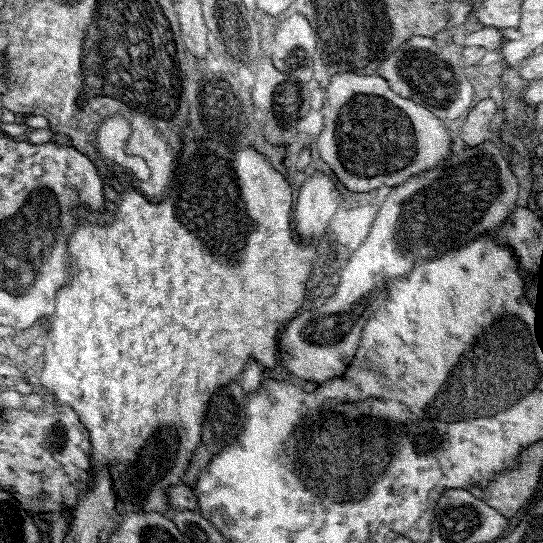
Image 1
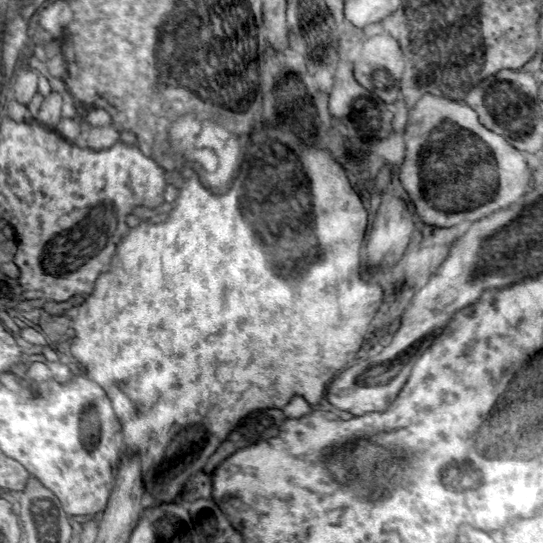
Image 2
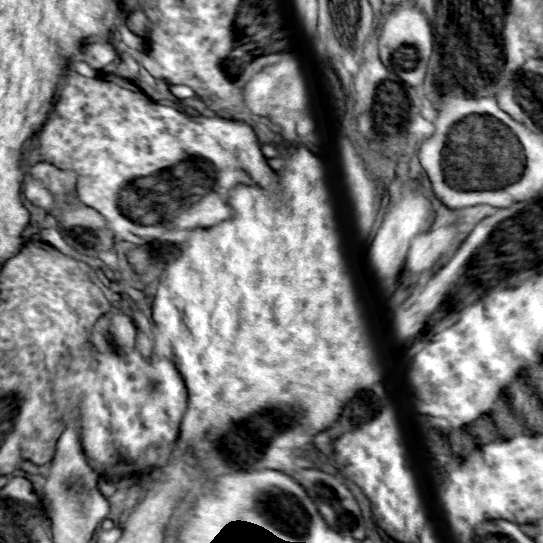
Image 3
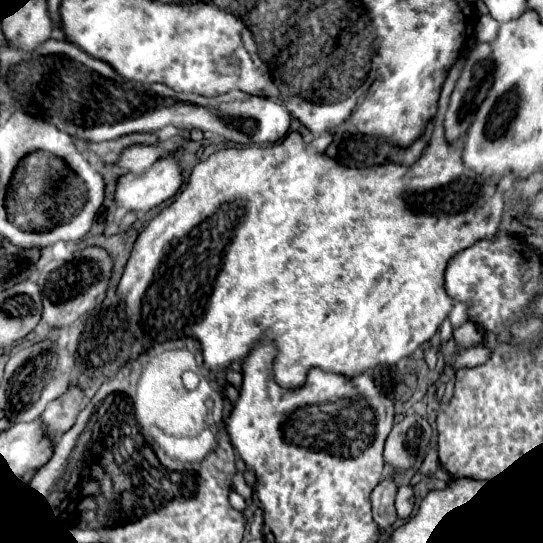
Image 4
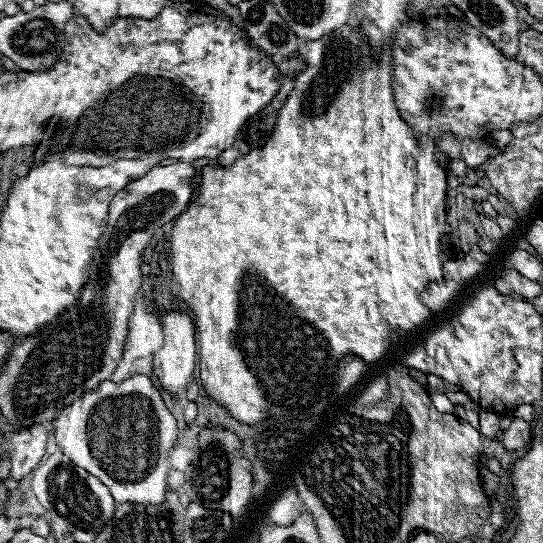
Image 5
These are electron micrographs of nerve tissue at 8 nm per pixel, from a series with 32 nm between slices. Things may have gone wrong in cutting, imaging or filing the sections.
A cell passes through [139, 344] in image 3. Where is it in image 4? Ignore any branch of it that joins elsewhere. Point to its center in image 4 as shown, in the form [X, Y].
[458, 315]

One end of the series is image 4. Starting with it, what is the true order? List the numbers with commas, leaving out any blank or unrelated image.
4, 3, 5, 1, 2

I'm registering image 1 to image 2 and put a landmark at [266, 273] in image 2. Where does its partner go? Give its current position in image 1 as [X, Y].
[205, 254]

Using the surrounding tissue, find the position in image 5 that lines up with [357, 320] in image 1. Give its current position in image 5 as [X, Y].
[114, 231]

